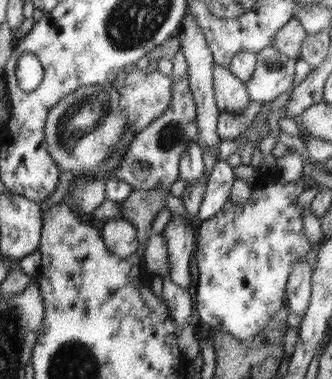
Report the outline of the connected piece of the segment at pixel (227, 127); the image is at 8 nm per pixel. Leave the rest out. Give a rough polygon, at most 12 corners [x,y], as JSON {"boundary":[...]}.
{"boundary":[[250,101],[242,113],[219,113],[221,140],[237,141],[260,113],[263,103]]}

